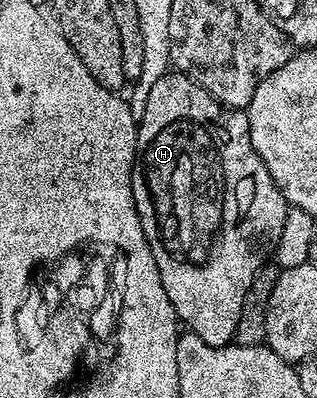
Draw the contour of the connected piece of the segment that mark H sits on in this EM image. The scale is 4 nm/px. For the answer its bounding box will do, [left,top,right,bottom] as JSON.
[133,75,290,349]

